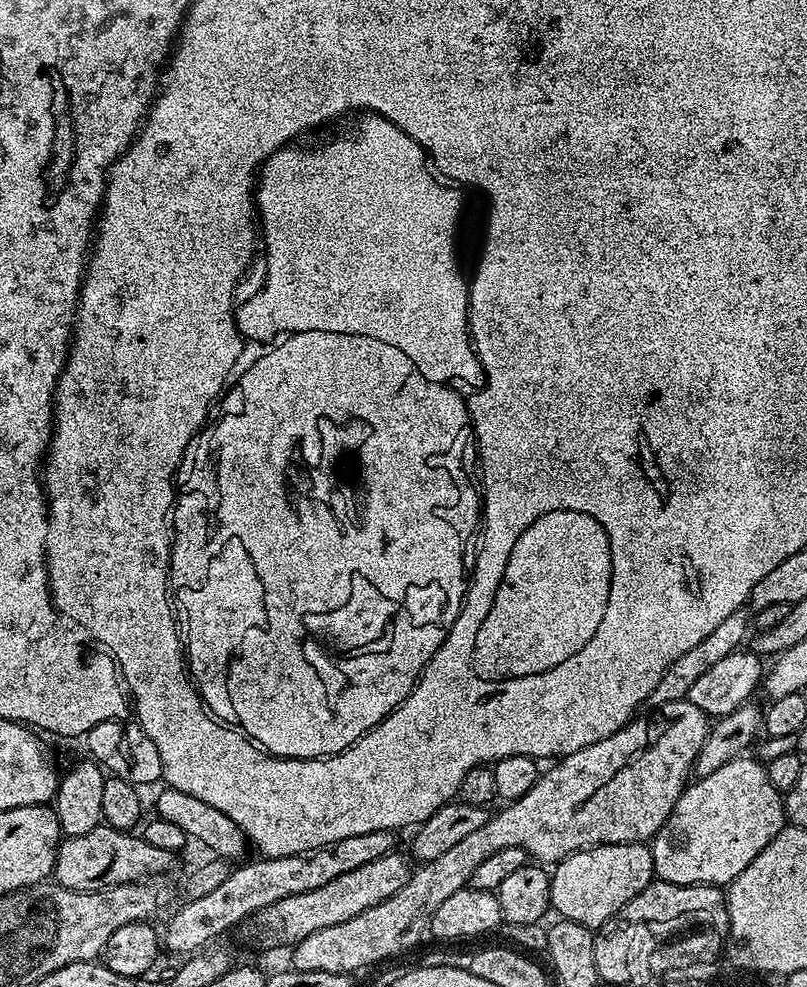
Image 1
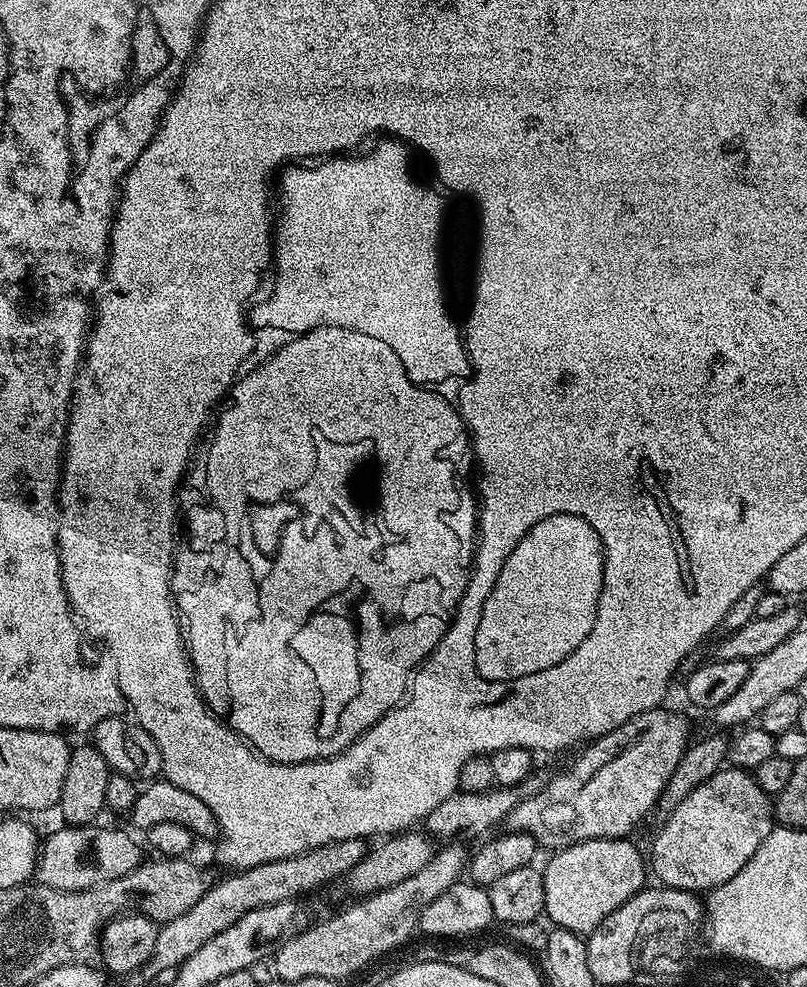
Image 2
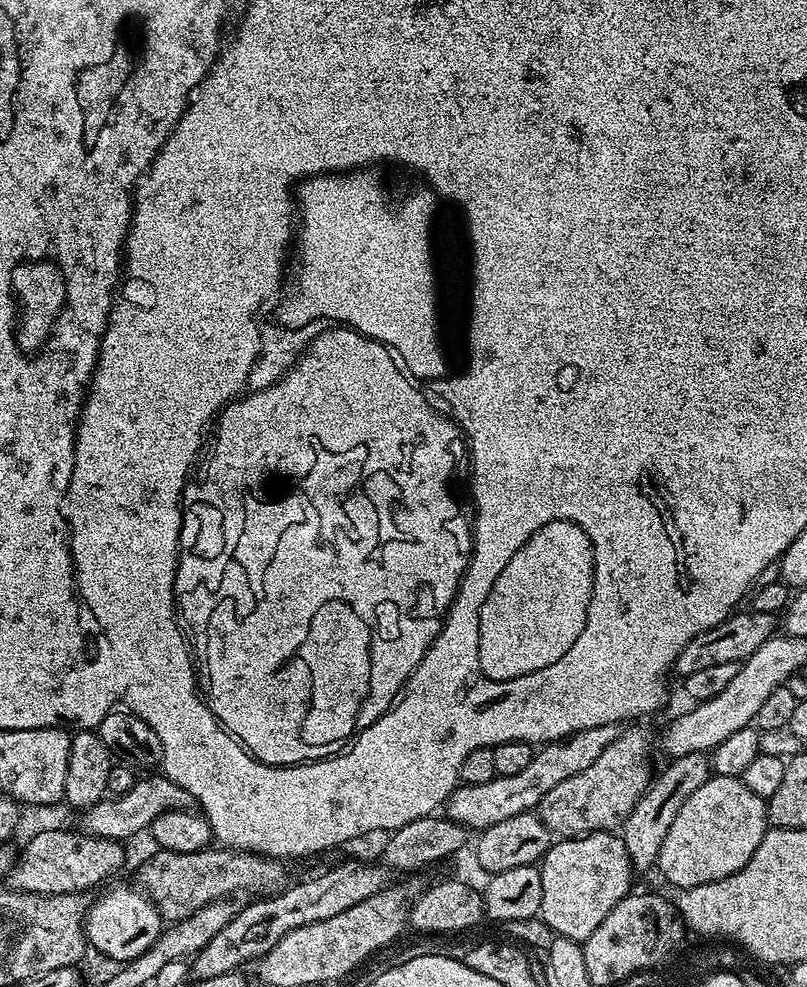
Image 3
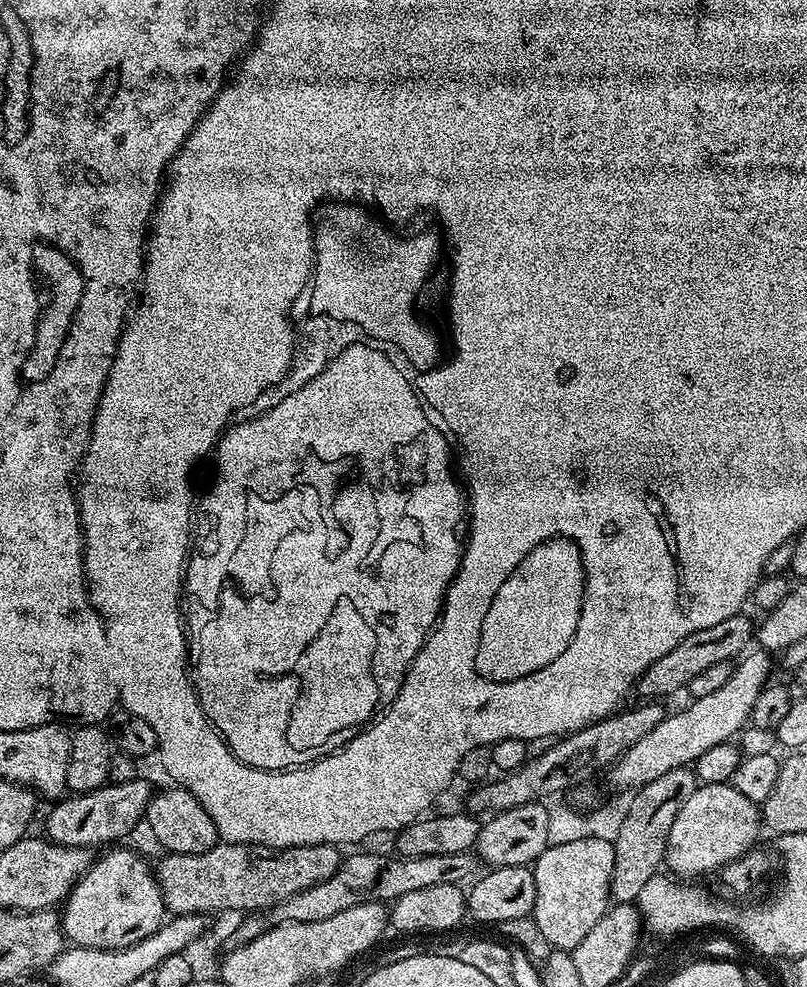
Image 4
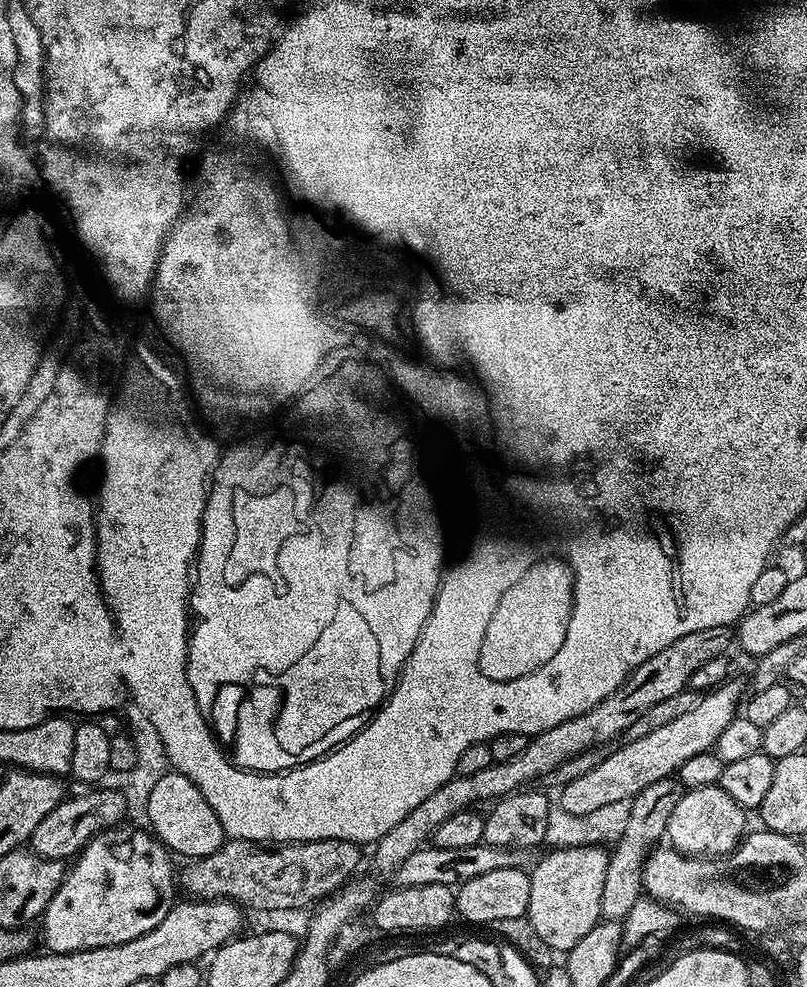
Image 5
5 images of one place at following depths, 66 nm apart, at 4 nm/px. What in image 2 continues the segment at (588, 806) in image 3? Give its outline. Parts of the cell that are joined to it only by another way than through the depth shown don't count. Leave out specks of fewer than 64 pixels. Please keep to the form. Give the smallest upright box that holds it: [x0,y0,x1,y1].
[506,706,689,850]

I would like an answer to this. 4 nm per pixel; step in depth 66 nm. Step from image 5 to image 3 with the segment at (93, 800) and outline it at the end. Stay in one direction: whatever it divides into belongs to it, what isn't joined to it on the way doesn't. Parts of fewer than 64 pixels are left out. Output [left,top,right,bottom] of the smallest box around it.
[79,774,193,842]

